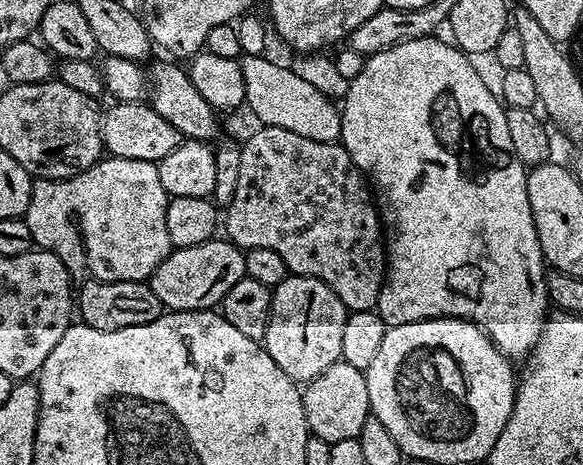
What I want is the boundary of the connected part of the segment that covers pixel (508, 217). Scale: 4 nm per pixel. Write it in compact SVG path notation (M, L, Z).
M432 35L409 39L385 51L370 54L361 67L361 75L357 75L357 79L350 82L346 95L341 98L339 141L349 151L356 167L373 186L381 202L381 221L386 229L385 280L379 292L377 312L388 327L401 323L417 323L434 317L460 317L473 322L474 325L480 325L489 335L491 342L509 359L527 359L534 354L535 345L539 342L549 316L545 262L527 194L528 170L514 154L513 138L509 136L507 109L497 96L496 90L492 86L490 89L483 82L482 75L475 70L475 65L471 62L474 60L458 45L447 39L438 41L437 38L438 36Z

